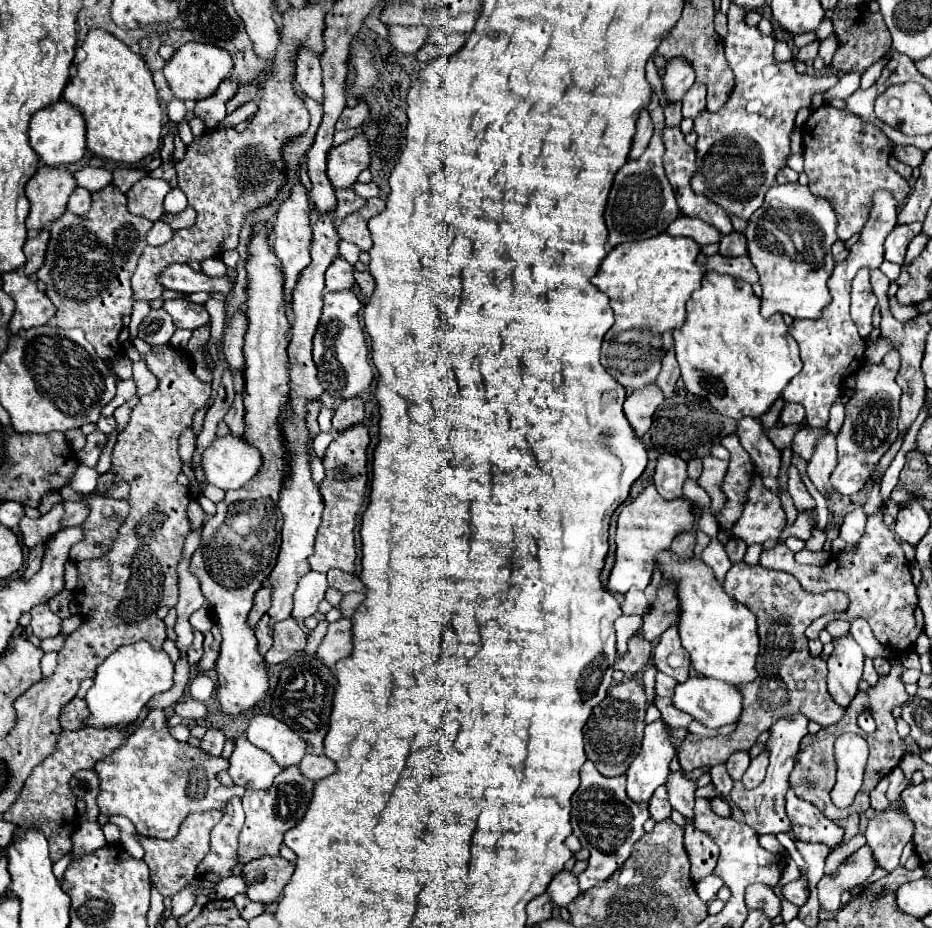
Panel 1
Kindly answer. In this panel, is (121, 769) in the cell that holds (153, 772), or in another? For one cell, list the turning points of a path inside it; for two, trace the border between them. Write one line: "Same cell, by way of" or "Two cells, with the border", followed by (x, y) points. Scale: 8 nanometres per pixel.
Same cell, by way of (137, 773)

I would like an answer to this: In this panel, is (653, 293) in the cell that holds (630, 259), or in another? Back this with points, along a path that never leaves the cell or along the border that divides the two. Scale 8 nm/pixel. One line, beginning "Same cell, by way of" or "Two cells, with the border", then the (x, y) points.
Same cell, by way of (650, 272)

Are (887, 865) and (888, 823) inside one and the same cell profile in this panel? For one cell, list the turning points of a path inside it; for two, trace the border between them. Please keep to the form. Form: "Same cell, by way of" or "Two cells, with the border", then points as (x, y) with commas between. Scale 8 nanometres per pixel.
Same cell, by way of (888, 844)

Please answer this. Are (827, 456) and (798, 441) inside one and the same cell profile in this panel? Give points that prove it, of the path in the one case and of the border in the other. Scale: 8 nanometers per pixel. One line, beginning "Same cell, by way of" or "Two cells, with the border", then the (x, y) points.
Two cells, with the border (808, 461), (813, 457), (814, 447), (816, 446), (816, 443), (819, 441), (820, 438)

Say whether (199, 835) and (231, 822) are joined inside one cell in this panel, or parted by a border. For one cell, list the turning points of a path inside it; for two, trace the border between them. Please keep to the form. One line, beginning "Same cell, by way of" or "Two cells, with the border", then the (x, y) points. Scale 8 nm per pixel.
Two cells, with the border (198, 877), (197, 868), (203, 861), (203, 858), (209, 855), (211, 832), (221, 821), (222, 811)

